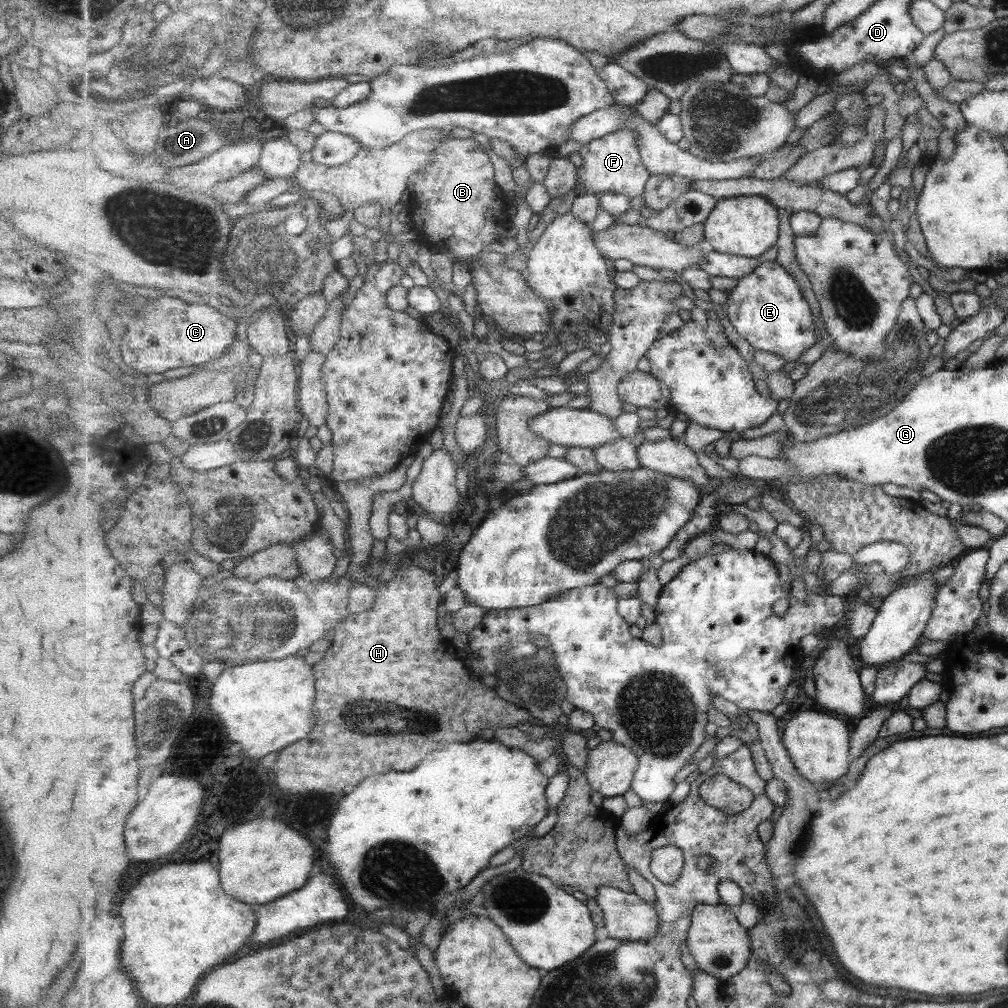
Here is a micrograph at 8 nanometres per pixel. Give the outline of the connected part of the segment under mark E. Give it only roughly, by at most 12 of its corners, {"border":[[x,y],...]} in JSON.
{"border":[[775,259],[727,295],[729,321],[786,362],[817,342],[817,319]]}

